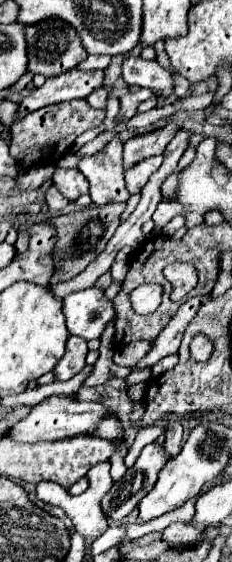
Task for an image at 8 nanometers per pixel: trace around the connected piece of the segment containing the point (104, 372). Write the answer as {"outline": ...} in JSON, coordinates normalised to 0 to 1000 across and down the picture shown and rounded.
{"outline":[[[500,560],[461,577],[444,594],[435,596],[427,637],[401,651],[392,669],[366,676],[366,687],[405,689],[453,683],[453,680],[461,680],[470,673],[487,673],[487,669],[539,674],[556,669],[556,665],[565,665],[565,662],[573,662],[573,655],[539,655],[539,658],[517,658],[522,655],[483,642],[496,619],[483,614],[478,603],[496,593],[496,569]]]}

